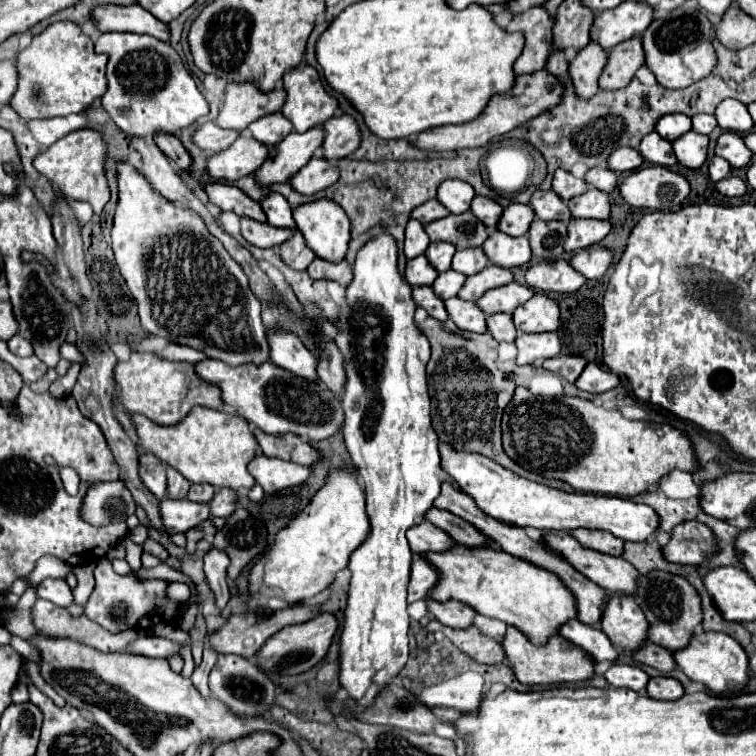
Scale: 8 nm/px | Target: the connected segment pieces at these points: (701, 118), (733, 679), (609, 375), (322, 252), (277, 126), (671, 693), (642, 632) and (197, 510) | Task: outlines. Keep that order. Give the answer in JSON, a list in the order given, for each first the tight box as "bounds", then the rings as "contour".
[{"bounds":[691,114,717,134],"contour":[[[695,114],[691,120],[693,120],[693,130],[699,134],[709,134],[717,126],[717,120],[713,114],[711,116],[709,114]]]},{"bounds":[673,632,747,694],"contour":[[[701,632],[701,634],[693,634],[693,638],[689,640],[689,646],[685,646],[685,650],[675,650],[673,658],[677,662],[677,666],[695,682],[703,682],[707,684],[707,688],[715,694],[737,694],[745,682],[747,682],[747,654],[741,648],[741,644],[721,632]]]},{"bounds":[575,362,621,394],"contour":[[[589,362],[581,374],[581,378],[577,378],[575,386],[579,390],[585,390],[585,392],[595,392],[595,394],[601,394],[601,392],[607,392],[607,390],[613,390],[615,386],[621,384],[621,378],[609,370],[601,370],[595,362]]]},{"bounds":[293,198,349,262],"contour":[[[321,198],[301,204],[293,210],[297,230],[305,236],[307,246],[323,260],[339,262],[345,258],[349,244],[349,218],[341,206]]]},{"bounds":[249,112,293,146],"contour":[[[277,112],[277,114],[267,114],[265,118],[253,122],[253,126],[249,126],[249,132],[253,134],[255,140],[267,146],[275,146],[287,134],[293,132],[293,126],[289,126],[289,118],[281,118],[281,112]]]},{"bounds":[647,676,685,700],"contour":[[[657,676],[651,678],[647,684],[647,694],[655,700],[677,700],[685,694],[683,686],[679,680],[675,678],[667,678],[667,676]]]},{"bounds":[601,594,647,652],"contour":[[[609,594],[601,618],[601,630],[625,652],[637,650],[647,638],[647,620],[633,594]]]},{"bounds":[159,500,209,534],"contour":[[[163,500],[159,508],[169,534],[187,532],[209,518],[209,504],[199,504],[191,500]]]}]

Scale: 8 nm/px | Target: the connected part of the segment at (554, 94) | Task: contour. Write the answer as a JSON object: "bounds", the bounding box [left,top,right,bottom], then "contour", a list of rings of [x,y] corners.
{"bounds":[413,70,563,150],"contour":[[[541,70],[537,74],[521,74],[521,78],[515,80],[515,86],[505,94],[495,94],[485,110],[473,120],[457,126],[437,126],[433,130],[421,132],[413,142],[423,150],[459,150],[459,148],[479,148],[489,144],[495,136],[507,134],[513,128],[529,122],[533,116],[541,114],[543,110],[549,110],[549,106],[557,106],[563,94],[563,84],[559,78],[549,74],[547,70]]]}

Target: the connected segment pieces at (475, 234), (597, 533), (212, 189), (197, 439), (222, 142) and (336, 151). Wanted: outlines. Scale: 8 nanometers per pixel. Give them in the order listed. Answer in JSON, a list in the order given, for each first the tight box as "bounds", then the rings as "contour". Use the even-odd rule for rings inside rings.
[{"bounds":[425,212,489,250],"contour":[[[463,212],[459,216],[449,214],[441,220],[433,220],[425,226],[425,232],[433,242],[447,240],[455,244],[457,250],[469,246],[481,246],[489,236],[487,228],[481,226],[481,222],[477,222],[477,218],[473,218],[471,212]]]},{"bounds":[571,530,625,556],"contour":[[[571,530],[571,534],[581,542],[581,546],[593,548],[597,552],[611,554],[611,556],[621,556],[621,550],[625,544],[623,540],[615,538],[605,530]]]},{"bounds":[205,182,267,222],"contour":[[[207,182],[205,184],[205,194],[209,198],[211,204],[219,206],[221,210],[231,210],[237,216],[249,216],[253,220],[259,222],[267,222],[259,202],[251,200],[243,190],[239,190],[237,186],[229,186],[229,184],[219,184],[219,182]]]},{"bounds":[131,406,255,488],"contour":[[[195,406],[187,418],[175,426],[161,426],[149,422],[145,416],[131,416],[137,430],[139,452],[155,454],[163,464],[179,470],[191,482],[209,482],[215,488],[251,488],[253,476],[247,472],[247,462],[255,456],[255,436],[251,434],[245,418],[229,416],[221,410]]]},{"bounds":[193,122,241,154],"contour":[[[205,122],[203,126],[197,128],[193,142],[207,154],[215,154],[229,148],[239,136],[241,134],[237,134],[237,130],[221,130],[215,122]]]},{"bounds":[323,114,361,160],"contour":[[[337,114],[325,122],[323,156],[327,160],[345,158],[361,146],[361,130],[351,114]]]}]

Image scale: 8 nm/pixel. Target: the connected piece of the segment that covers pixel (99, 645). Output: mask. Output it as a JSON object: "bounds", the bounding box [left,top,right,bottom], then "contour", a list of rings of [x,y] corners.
{"bounds":[33,598,139,652],"contour":[[[41,598],[33,606],[33,622],[41,634],[73,638],[101,652],[123,652],[131,642],[139,638],[137,630],[111,634],[91,622],[87,616],[71,616],[65,608],[55,606],[53,602],[45,602]]]}

